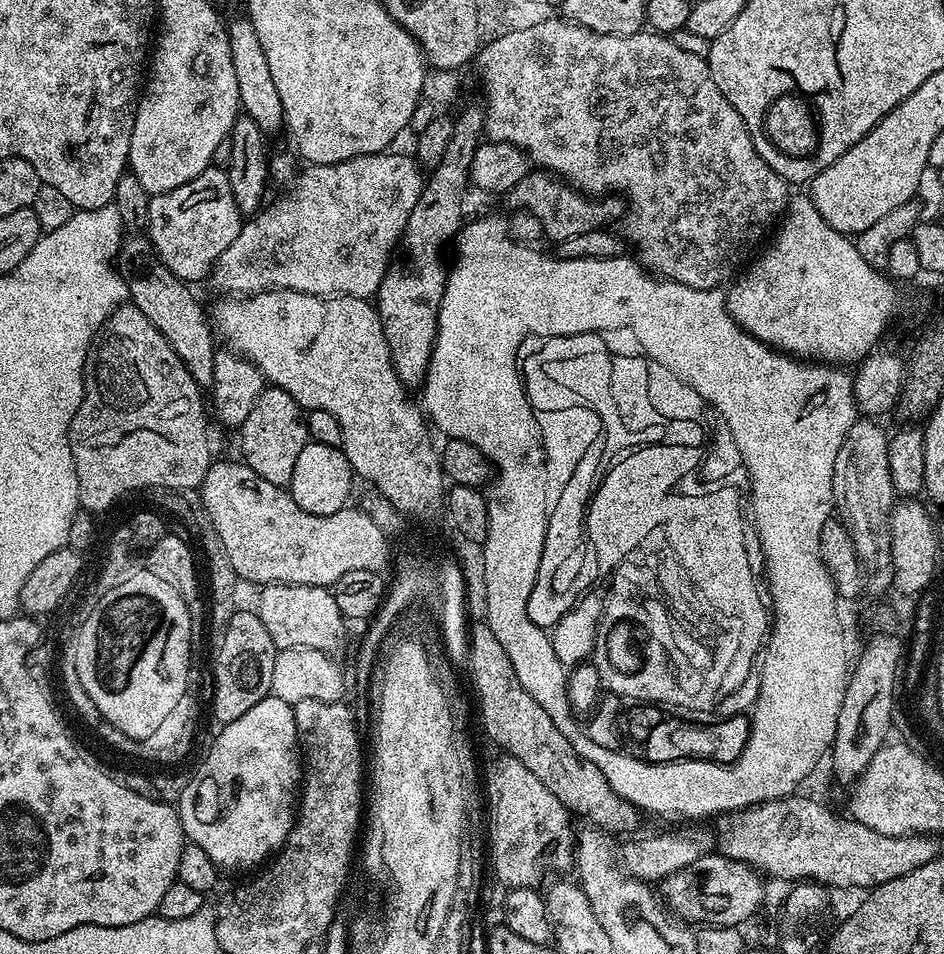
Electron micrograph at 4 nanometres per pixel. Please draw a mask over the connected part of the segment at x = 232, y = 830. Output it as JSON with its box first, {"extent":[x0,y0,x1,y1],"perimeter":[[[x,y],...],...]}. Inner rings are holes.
{"extent":[178,694,302,869],"perimeter":[[[271,694],[262,698],[262,702],[250,706],[242,718],[234,718],[234,722],[219,729],[208,757],[201,762],[196,777],[185,786],[178,803],[184,835],[210,854],[217,869],[263,865],[290,834],[298,811],[298,785],[302,780],[302,749],[296,734],[296,713],[297,709],[282,702],[282,698]]]}

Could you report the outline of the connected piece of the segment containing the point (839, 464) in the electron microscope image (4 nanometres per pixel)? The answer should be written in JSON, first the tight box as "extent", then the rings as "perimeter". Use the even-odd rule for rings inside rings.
{"extent":[832,418,898,566],"perimeter":[[[858,418],[850,426],[838,459],[834,462],[834,486],[832,498],[838,519],[846,526],[854,542],[854,550],[861,566],[887,561],[891,557],[888,523],[898,497],[890,474],[888,457],[889,433],[879,428],[872,418]]]}

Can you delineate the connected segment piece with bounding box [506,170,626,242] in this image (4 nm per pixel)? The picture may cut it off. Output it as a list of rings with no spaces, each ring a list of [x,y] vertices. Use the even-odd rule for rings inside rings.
[[[543,170],[529,171],[527,176],[506,193],[509,209],[528,212],[542,224],[545,237],[552,242],[569,240],[574,234],[586,234],[595,228],[604,228],[612,219],[623,217],[626,204],[620,198],[589,198],[571,184]]]

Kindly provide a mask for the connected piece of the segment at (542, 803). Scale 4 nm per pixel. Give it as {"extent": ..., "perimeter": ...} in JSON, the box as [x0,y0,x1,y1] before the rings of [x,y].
{"extent":[482,754,573,889],"perimeter":[[[507,754],[496,755],[500,756],[486,761],[484,766],[482,764],[482,792],[488,795],[488,856],[492,859],[492,868],[497,878],[505,884],[505,889],[536,888],[540,883],[545,883],[546,872],[564,874],[567,868],[569,871],[573,867],[573,817],[568,807],[558,802],[558,798],[554,798],[554,794],[550,794],[550,790],[546,790],[546,786],[542,786],[542,782],[538,782],[538,778],[534,778],[534,774],[530,774],[530,770],[518,762],[518,758]]]}

